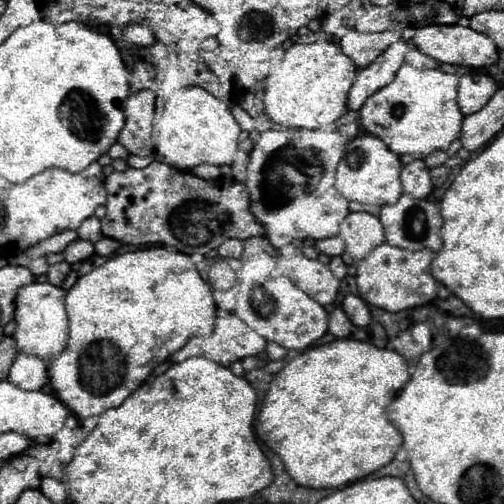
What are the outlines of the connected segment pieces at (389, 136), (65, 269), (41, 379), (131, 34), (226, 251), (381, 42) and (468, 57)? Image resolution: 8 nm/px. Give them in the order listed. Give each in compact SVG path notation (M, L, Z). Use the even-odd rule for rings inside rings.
M406 62L388 86L380 88L364 102L360 108L360 122L394 154L414 154L416 158L426 158L434 150L448 150L462 130L462 112L456 96L458 74L428 68L418 70Z
M66 262L52 264L52 266L50 266L50 270L48 270L48 280L50 280L50 284L60 286L60 284L62 284L62 280L66 278L66 274L68 274L68 272L70 272L70 264L66 264Z
M18 354L8 380L22 390L40 390L46 382L46 362L32 354Z
M126 24L122 28L122 34L124 34L124 40L128 40L130 44L138 44L138 46L150 46L156 40L150 26L146 24Z
M226 238L220 246L218 246L218 256L220 258L240 258L244 248L244 242L238 238Z
M350 30L346 36L340 38L340 48L358 68L368 66L374 62L392 42L398 42L400 34L386 30L386 32L358 32Z
M450 24L450 26L420 26L416 28L416 34L412 38L412 44L434 58L436 62L448 62L458 66L470 66L470 68L482 68L496 62L496 44L486 34L480 34L468 26L462 24Z

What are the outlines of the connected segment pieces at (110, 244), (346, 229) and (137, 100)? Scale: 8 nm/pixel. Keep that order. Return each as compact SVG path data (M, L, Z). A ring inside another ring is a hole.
M102 238L98 244L96 244L96 252L102 254L102 256L110 256L112 252L116 252L120 248L120 242L118 240L112 240L112 238Z
M350 212L344 222L340 224L340 234L338 234L346 250L356 258L364 258L376 248L378 244L384 242L384 228L378 220L378 216L368 214L368 212Z
M138 90L138 92L132 92L128 100L124 102L126 126L120 132L118 142L130 154L152 156L154 144L152 144L150 132L152 132L152 124L154 124L156 96L150 90Z

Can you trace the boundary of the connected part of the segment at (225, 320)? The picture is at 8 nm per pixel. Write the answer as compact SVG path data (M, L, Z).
M226 314L216 318L214 332L208 338L194 336L178 352L170 356L172 362L182 362L192 356L206 356L220 366L230 366L232 362L258 354L266 348L266 340L258 336L246 322L236 314Z

